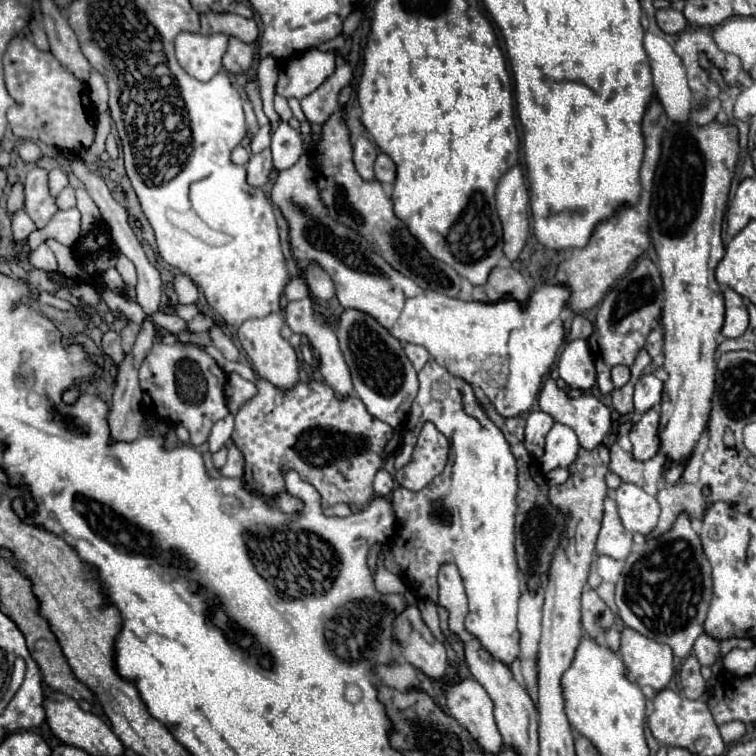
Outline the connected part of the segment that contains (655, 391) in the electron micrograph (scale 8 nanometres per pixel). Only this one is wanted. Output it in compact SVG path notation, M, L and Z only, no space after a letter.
M643 375L635 385L635 413L645 413L661 401L663 383L653 375Z

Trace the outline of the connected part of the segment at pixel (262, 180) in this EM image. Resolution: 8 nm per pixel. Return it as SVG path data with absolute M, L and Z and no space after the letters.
M263 149L259 155L251 155L247 163L247 183L253 187L261 187L269 181L269 173L273 171L271 151Z

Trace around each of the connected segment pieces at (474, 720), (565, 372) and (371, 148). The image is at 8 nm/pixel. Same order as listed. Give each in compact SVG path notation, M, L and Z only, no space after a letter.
M461 679L457 683L443 685L445 709L455 717L477 743L491 753L503 749L499 729L493 719L493 703L487 691L475 679Z
M585 339L571 341L559 357L559 375L573 389L591 389L595 383L595 365Z
M359 137L353 145L353 161L355 161L355 167L359 171L359 175L367 181L375 179L373 175L373 163L379 155L379 149L367 139L367 137Z

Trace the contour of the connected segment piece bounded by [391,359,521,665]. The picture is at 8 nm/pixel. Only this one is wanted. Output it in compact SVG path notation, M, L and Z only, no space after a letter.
M429 359L429 363L419 371L419 393L417 393L417 397L415 397L415 401L413 401L413 405L411 405L411 411L409 411L409 419L407 419L407 423L405 423L405 431L403 431L403 445L401 445L401 449L397 451L397 453L411 453L413 451L413 447L415 447L415 443L417 443L417 435L421 433L421 429L423 429L423 425L427 423L427 421L431 421L439 431L443 431L443 435L449 439L449 447L451 447L451 451L449 451L449 459L447 459L447 467L443 469L443 473L439 475L439 477L435 477L425 489L421 489L421 491L409 491L409 489L393 489L391 491L391 501L393 501L393 507L395 507L395 513L397 513L397 519L399 519L399 531L397 531L397 535L393 537L393 541L391 541L391 553L393 553L393 557L395 557L395 561L397 561L397 565L403 569L403 573L405 573L405 577L409 577L407 581L409 581L409 585L413 587L413 591L419 595L419 597L423 597L423 599L431 599L431 601L435 601L437 603L437 593L435 593L435 581L437 581L437 571L439 571L439 567L445 563L445 561L451 561L451 563L455 563L457 567L459 567L459 573L461 573L461 577L463 577L463 583L465 583L465 591L467 591L467 597L469 597L469 615L467 615L467 619L465 619L465 627L467 627L467 631L471 631L479 641L481 641L481 645L483 645L483 649L487 649L495 659L499 659L499 661L503 661L505 665L509 665L517 655L519 655L519 631L517 631L517 601L519 601L519 595L521 595L521 589L519 589L519 577L517 577L517 559L515 552L515 516L517 512L517 504L516 504L516 495L517 495L517 465L515 465L515 457L511 455L511 449L509 449L509 445L507 445L507 441L505 441L505 437L503 437L503 433L491 423L491 421L485 421L483 419L483 423L477 419L477 417L473 417L473 415L469 415L473 421L469 423L467 419L465 421L457 421L457 419L453 419L451 417L451 403L461 403L461 407L463 407L463 411L465 411L465 403L463 403L463 393L461 393L461 389L459 389L459 385L463 385L463 381L461 379L457 379L457 377L453 377L447 369L443 369L441 365L437 365L433 359Z

